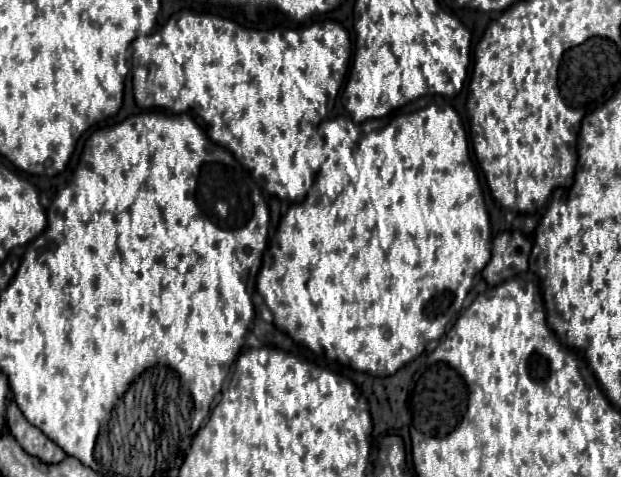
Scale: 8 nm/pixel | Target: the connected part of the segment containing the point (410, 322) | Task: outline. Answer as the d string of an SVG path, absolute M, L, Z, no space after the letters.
M423 96L415 102L405 104L403 108L395 110L387 118L367 120L363 124L355 124L351 118L335 118L323 124L323 138L333 152L325 152L325 164L321 166L307 198L299 204L291 204L289 212L281 218L281 224L265 250L263 266L257 276L257 290L263 296L265 304L273 312L273 324L287 332L295 344L307 346L319 356L329 360L337 360L347 364L359 372L367 372L379 378L395 374L399 368L409 364L411 360L419 358L431 340L439 340L449 326L457 320L463 312L463 302L471 292L473 278L479 274L489 258L491 258L491 224L483 201L483 194L479 180L475 176L471 158L469 158L469 144L467 134L461 126L457 112L451 106L443 104L439 96Z

